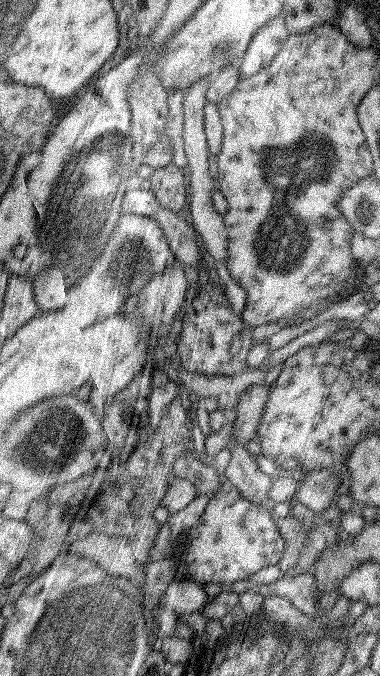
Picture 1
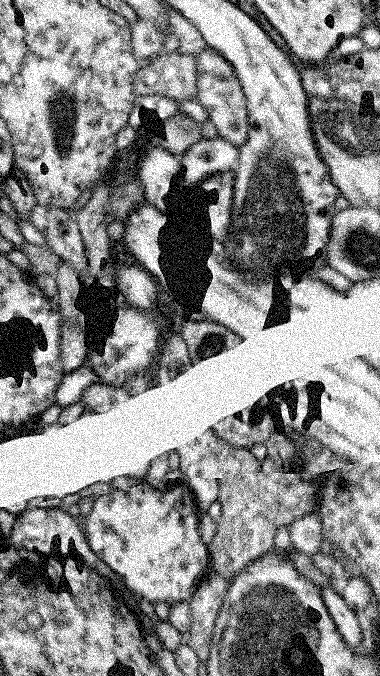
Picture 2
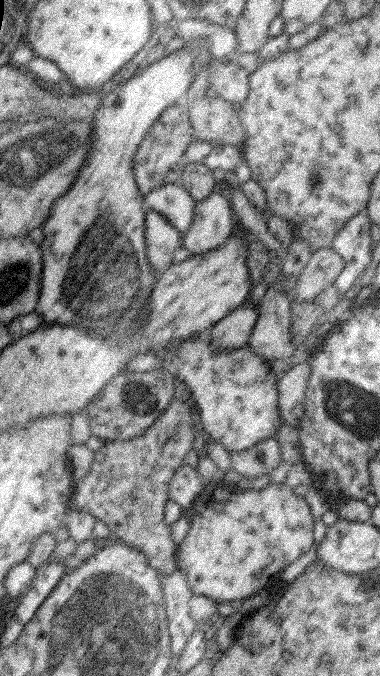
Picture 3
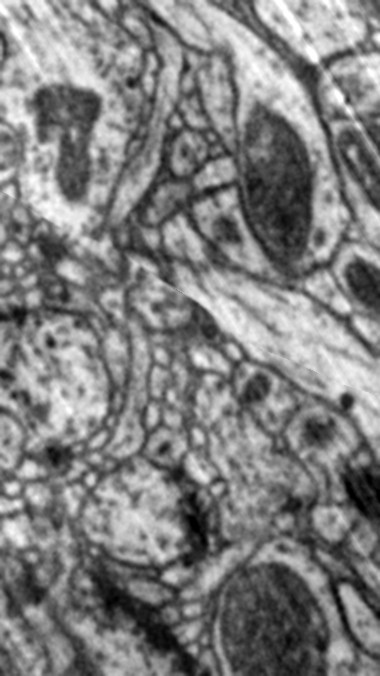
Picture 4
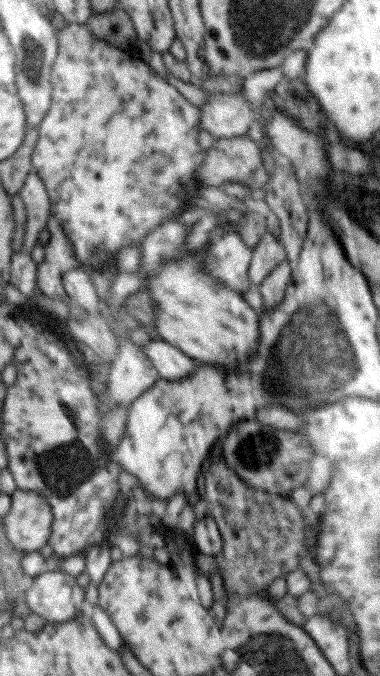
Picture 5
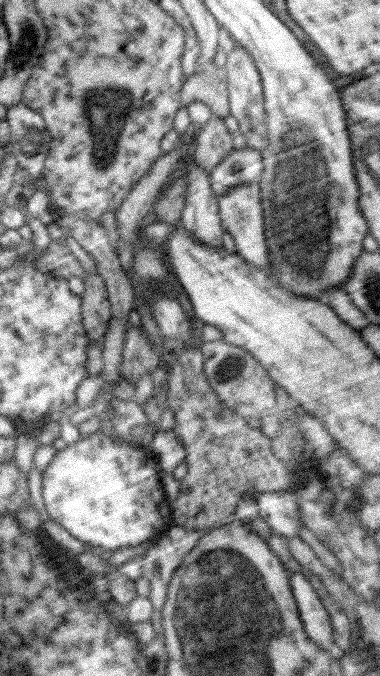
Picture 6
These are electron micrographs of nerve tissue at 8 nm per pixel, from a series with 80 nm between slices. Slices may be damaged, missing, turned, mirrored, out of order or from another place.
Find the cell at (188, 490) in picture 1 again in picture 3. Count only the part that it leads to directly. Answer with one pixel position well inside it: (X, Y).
(185, 483)

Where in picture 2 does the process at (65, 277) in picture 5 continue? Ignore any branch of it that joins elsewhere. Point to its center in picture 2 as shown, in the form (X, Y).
(63, 236)

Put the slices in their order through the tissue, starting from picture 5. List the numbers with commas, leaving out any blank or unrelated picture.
5, 3, 2, 6, 4, 1

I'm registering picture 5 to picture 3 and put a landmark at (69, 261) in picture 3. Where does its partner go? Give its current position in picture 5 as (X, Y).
(349, 331)

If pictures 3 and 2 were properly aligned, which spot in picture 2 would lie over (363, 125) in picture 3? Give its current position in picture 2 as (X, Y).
(20, 74)

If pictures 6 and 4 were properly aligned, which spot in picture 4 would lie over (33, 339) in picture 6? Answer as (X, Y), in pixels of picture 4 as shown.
(51, 376)

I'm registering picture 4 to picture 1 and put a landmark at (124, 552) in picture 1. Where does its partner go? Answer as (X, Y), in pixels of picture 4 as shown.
(243, 542)

